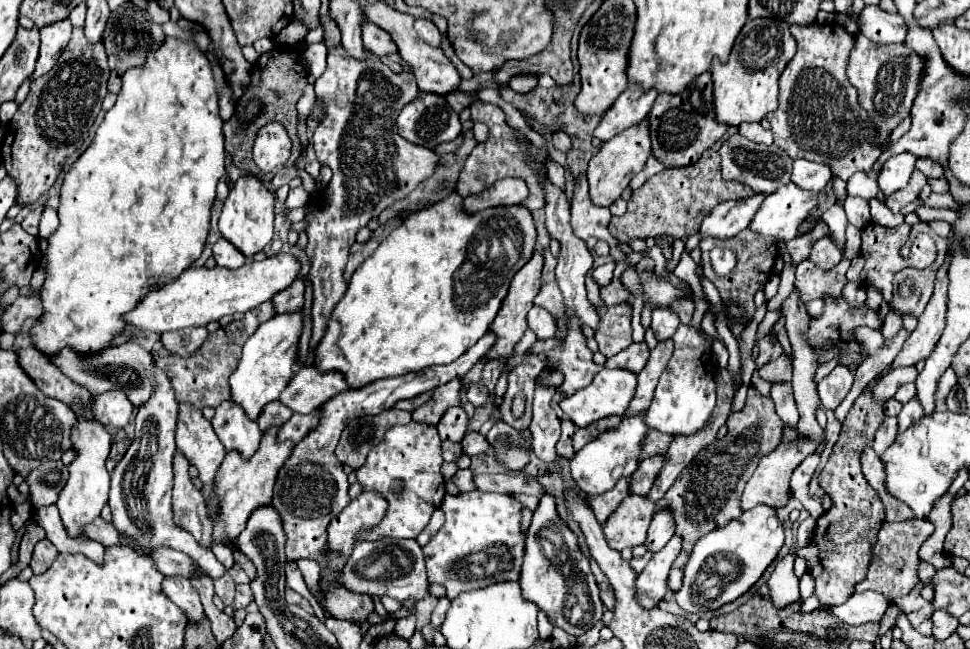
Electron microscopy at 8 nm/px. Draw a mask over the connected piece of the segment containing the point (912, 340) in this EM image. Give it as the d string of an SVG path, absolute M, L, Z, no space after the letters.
M944 263L936 273L936 287L932 293L930 303L926 305L926 311L922 317L918 317L916 329L906 339L904 347L896 355L896 359L890 363L890 369L916 365L922 359L928 359L932 349L936 347L942 329L946 325L946 299L948 299L948 263Z

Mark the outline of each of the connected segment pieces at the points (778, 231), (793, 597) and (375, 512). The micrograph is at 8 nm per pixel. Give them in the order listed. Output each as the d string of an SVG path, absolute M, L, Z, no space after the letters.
M794 183L768 195L754 219L750 229L762 237L774 237L776 241L790 241L798 233L798 225L814 211L818 193L798 189Z
M786 555L780 559L768 579L768 591L774 607L794 605L800 599L798 577L794 575L794 559L796 555Z
M362 491L356 499L350 501L346 509L328 527L328 541L330 549L342 551L346 557L350 557L358 529L374 527L382 521L388 505L386 499L380 493L374 491Z

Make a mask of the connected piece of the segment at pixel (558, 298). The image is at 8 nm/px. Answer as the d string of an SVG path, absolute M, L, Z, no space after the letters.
M550 281L550 283L542 285L540 293L534 299L534 305L550 311L554 317L562 317L564 315L564 303L562 303L562 295L560 295L558 283Z

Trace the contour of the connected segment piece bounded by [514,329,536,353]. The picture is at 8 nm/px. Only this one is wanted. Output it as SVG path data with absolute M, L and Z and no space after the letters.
M526 329L526 331L524 331L524 337L522 337L520 343L516 345L516 351L514 351L514 353L524 353L524 351L530 349L534 343L536 343L536 333L534 333L532 329Z

